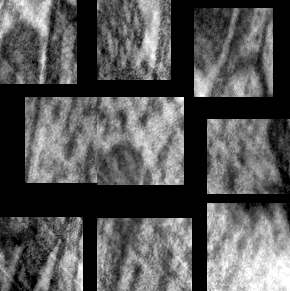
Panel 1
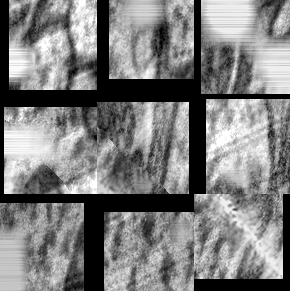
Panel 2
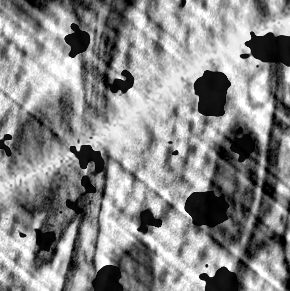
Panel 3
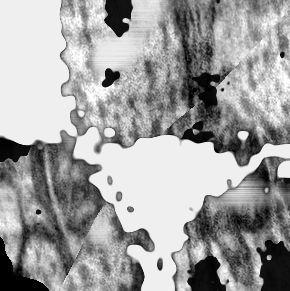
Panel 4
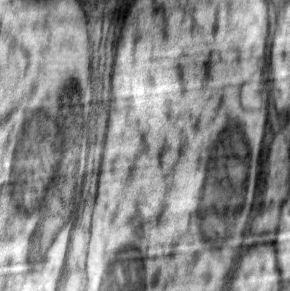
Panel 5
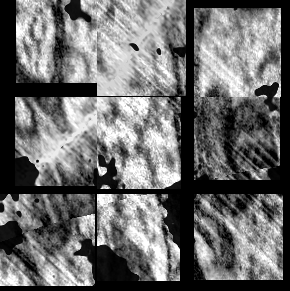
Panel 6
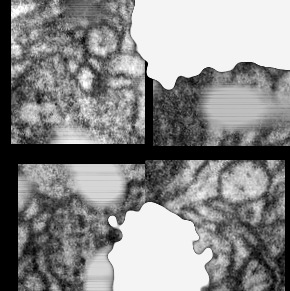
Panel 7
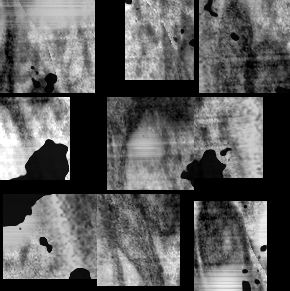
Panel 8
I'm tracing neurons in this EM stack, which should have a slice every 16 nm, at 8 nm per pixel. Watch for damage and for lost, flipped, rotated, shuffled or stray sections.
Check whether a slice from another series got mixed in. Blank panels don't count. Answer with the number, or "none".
7

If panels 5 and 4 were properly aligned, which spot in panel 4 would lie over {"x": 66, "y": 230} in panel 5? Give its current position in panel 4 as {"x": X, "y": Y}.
{"x": 213, "y": 244}

